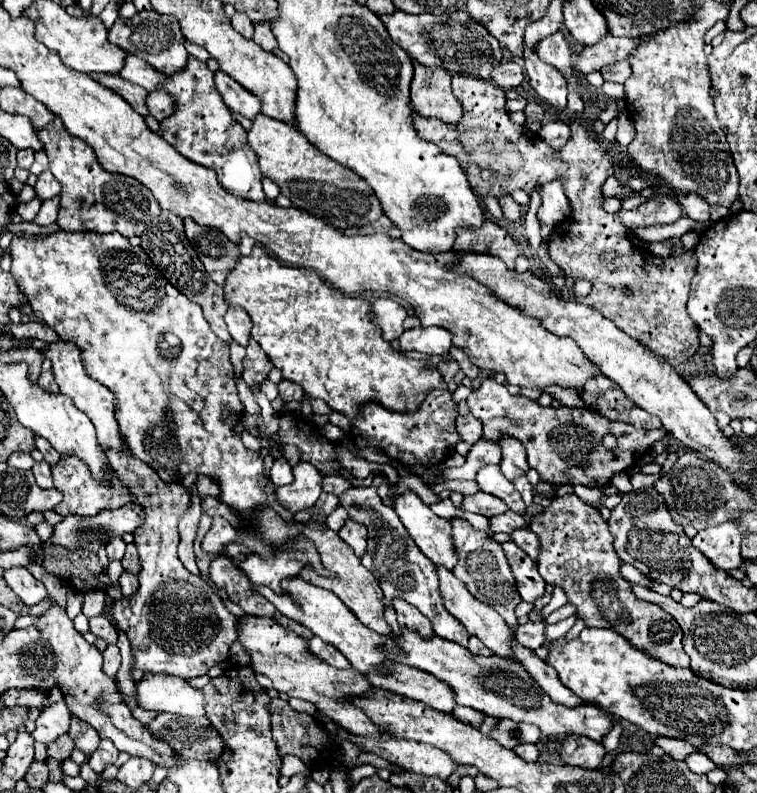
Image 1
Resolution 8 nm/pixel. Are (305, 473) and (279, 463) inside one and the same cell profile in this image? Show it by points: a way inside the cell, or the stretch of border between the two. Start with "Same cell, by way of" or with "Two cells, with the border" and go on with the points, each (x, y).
Two cells, with the border (277, 487), (285, 486), (286, 484), (291, 484), (294, 481), (295, 476), (293, 473), (293, 467)

